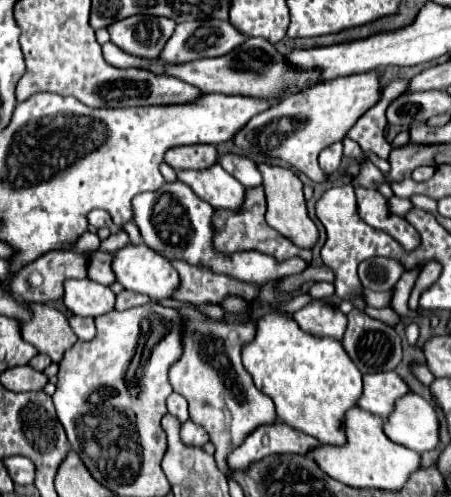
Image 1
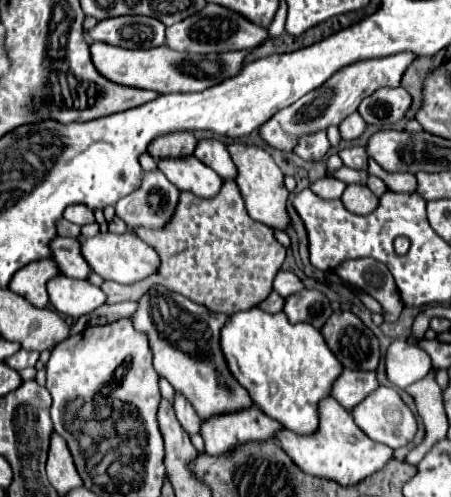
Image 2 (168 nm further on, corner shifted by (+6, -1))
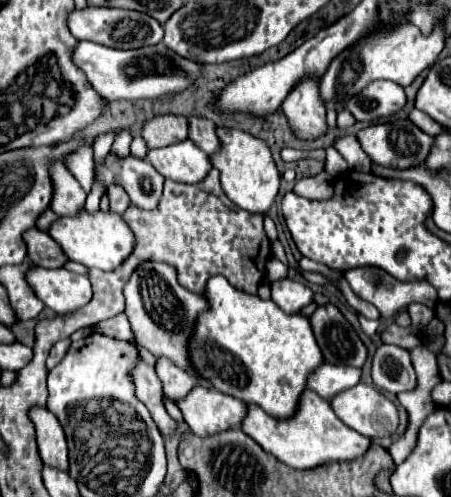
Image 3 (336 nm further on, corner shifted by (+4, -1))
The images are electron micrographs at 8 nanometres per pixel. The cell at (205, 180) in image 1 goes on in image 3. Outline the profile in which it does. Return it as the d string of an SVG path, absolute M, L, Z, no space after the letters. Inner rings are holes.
M189 139L161 147L161 149L151 149L147 153L147 161L165 177L177 183L199 183L207 173L211 171L211 159L197 149Z

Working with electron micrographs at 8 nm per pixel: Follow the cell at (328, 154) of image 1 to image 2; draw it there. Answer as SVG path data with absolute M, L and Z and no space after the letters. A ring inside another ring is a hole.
M317 131L311 135L303 135L295 145L295 155L299 155L305 161L319 161L327 151L331 143L327 139L325 131Z

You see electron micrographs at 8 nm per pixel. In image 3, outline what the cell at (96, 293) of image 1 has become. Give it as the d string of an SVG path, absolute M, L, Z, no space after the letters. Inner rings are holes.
M31 267L27 273L27 283L35 289L35 295L57 315L77 311L91 301L89 279L67 269Z

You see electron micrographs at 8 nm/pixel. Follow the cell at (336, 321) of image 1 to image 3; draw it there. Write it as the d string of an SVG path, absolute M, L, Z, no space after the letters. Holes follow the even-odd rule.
M283 279L271 283L271 299L285 311L285 313L301 313L307 305L313 303L315 293L305 287L303 283Z

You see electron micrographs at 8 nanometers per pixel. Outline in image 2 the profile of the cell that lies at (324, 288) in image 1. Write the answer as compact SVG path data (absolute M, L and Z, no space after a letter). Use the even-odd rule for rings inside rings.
M279 271L279 275L273 281L273 291L277 291L281 297L289 297L303 289L305 289L305 285L301 283L301 279L289 271Z

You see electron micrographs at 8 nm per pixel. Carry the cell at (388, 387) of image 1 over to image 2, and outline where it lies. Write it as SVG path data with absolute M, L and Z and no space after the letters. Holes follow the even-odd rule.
M343 369L341 377L337 377L331 387L331 397L337 399L347 411L351 411L353 405L363 401L365 395L369 395L373 389L377 389L373 371Z

